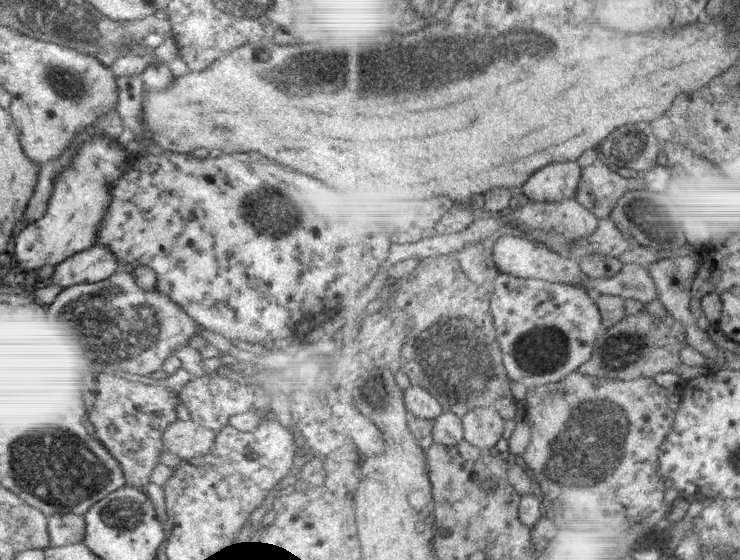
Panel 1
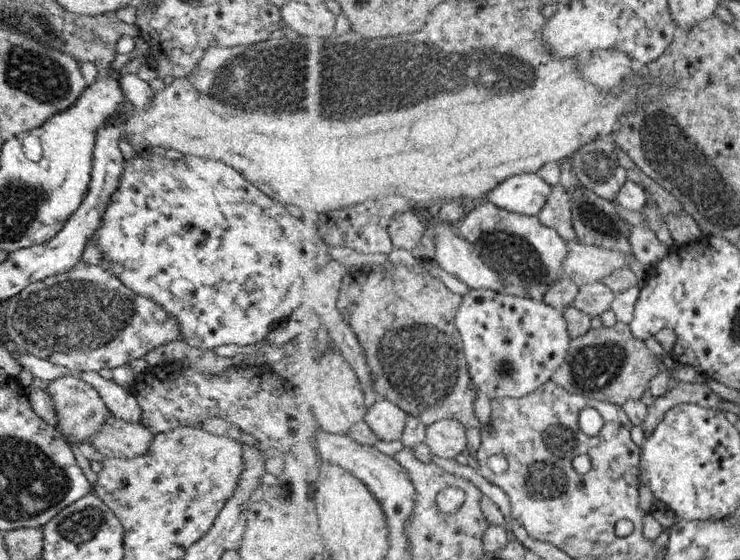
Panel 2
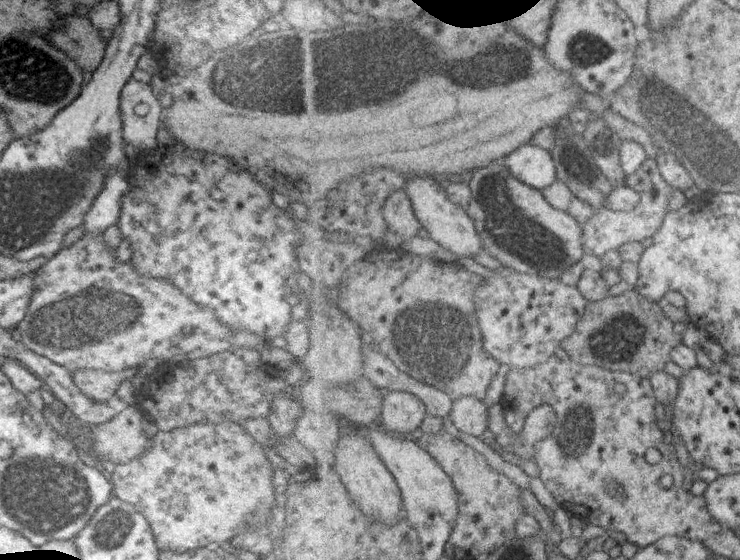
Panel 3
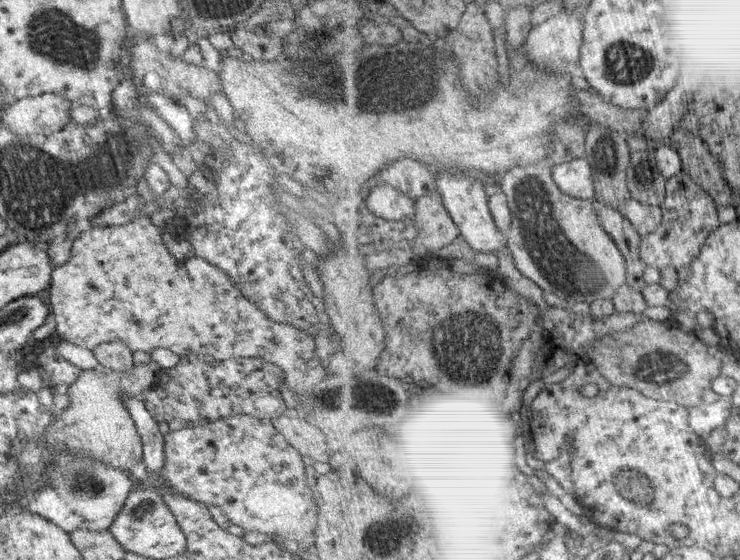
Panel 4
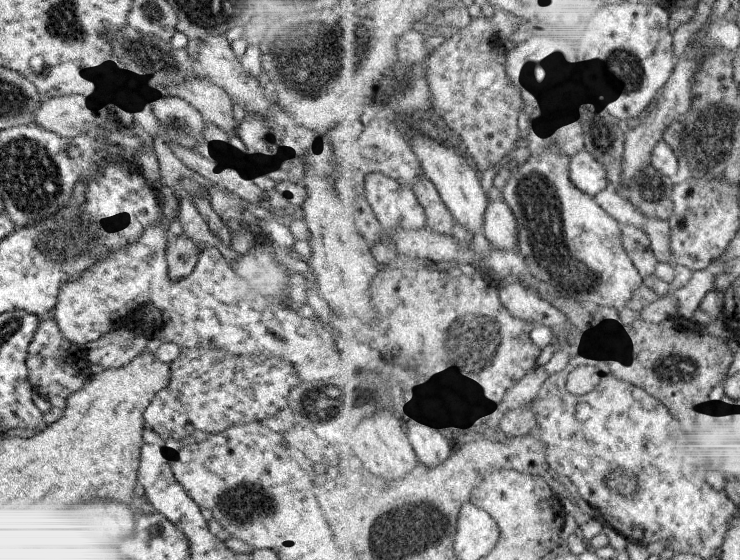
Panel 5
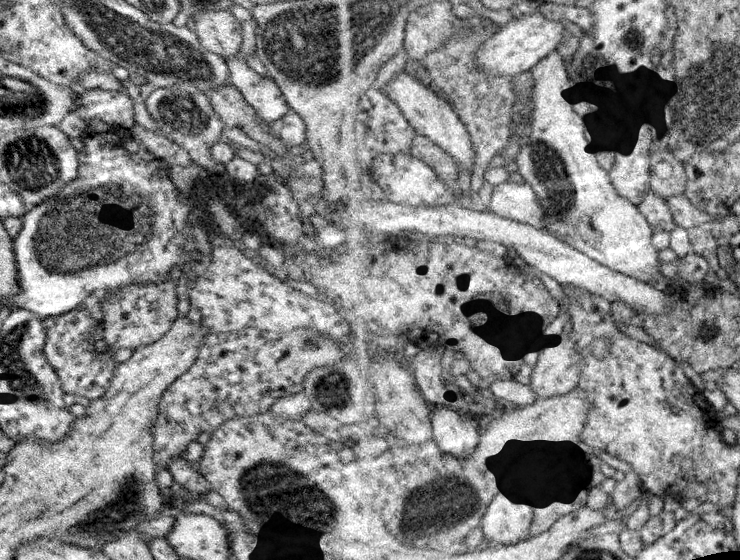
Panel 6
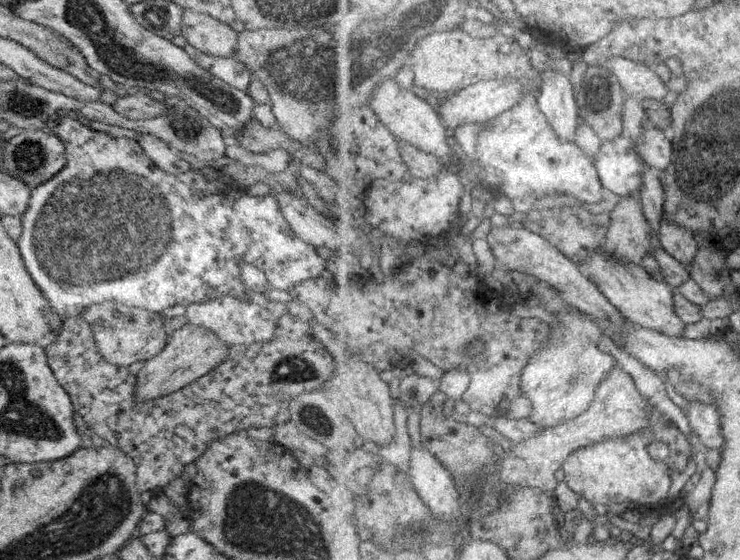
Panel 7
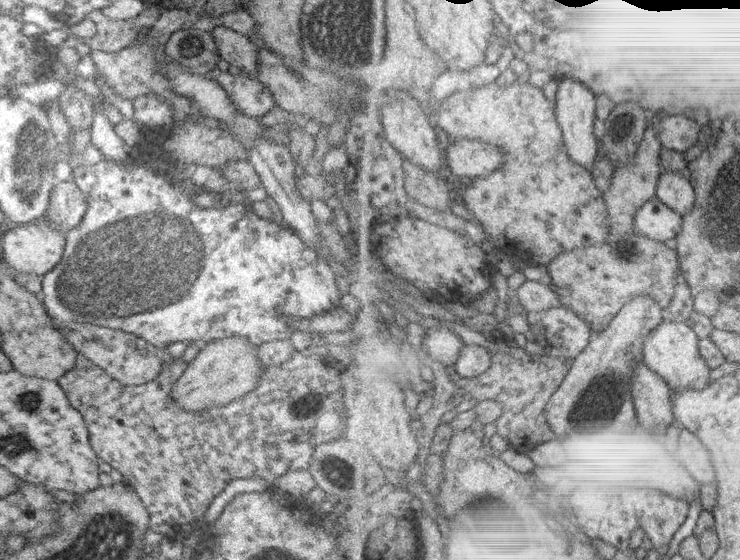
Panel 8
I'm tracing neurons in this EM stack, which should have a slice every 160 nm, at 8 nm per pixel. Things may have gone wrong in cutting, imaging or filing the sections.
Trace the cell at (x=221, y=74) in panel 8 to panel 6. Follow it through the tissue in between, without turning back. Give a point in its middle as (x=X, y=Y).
(x=264, y=96)

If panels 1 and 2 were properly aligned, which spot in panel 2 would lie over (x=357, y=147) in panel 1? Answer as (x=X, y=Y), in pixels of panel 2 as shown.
(x=313, y=157)

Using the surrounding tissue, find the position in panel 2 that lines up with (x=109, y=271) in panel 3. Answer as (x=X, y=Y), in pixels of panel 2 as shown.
(x=101, y=267)

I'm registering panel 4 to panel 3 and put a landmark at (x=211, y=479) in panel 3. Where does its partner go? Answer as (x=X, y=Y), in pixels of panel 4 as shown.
(x=235, y=468)

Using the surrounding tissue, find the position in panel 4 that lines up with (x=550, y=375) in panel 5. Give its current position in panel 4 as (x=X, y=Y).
(x=552, y=378)

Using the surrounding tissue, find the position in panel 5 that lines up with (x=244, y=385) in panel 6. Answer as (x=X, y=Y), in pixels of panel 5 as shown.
(x=229, y=402)

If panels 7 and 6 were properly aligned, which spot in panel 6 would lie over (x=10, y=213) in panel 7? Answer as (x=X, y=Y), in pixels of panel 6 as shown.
(x=16, y=218)

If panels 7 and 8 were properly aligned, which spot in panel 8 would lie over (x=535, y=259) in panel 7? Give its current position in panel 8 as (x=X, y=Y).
(x=562, y=305)

